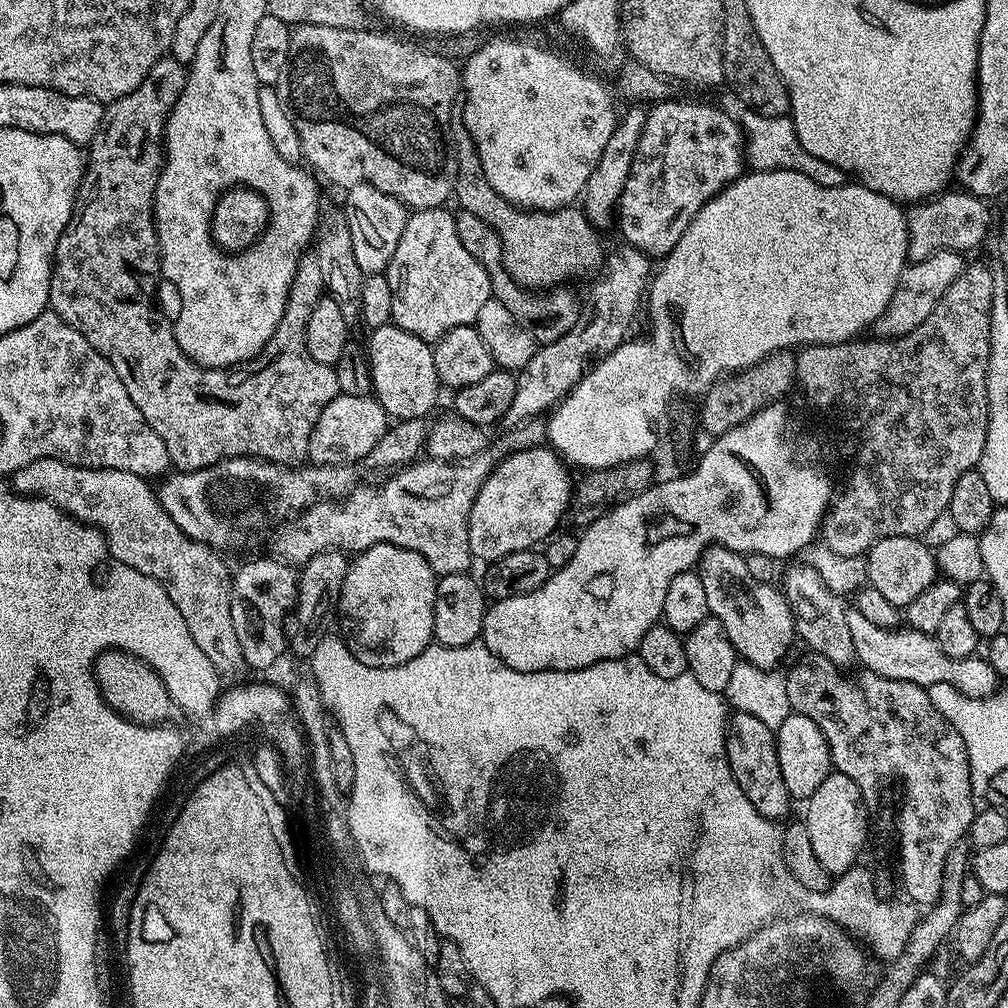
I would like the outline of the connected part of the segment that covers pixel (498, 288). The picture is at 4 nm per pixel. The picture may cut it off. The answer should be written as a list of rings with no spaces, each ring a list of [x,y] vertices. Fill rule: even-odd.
[[[463,210],[457,211],[455,218],[458,238],[462,238],[462,246],[466,246],[467,252],[473,258],[478,258],[478,262],[486,270],[494,299],[502,302],[502,306],[506,306],[506,310],[514,314],[518,323],[536,339],[537,345],[558,342],[558,338],[562,338],[562,334],[566,334],[566,330],[570,330],[570,326],[574,326],[574,322],[580,317],[582,304],[579,299],[576,301],[575,294],[570,290],[571,287],[557,286],[543,294],[522,287],[506,270],[502,242],[492,227],[482,218],[478,218],[478,214],[470,214]]]

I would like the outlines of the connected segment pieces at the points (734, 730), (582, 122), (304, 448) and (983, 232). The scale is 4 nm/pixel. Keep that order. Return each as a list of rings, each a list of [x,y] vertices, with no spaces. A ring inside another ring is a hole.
[[[733,711],[728,718],[727,734],[726,754],[730,770],[738,786],[742,786],[742,794],[750,798],[754,810],[758,810],[766,819],[783,821],[783,816],[794,807],[794,801],[786,790],[786,782],[782,782],[782,766],[778,766],[774,729],[762,726],[762,722],[758,722],[758,718],[754,718],[751,714]]]
[[[492,40],[489,44],[481,43],[471,56],[467,57],[462,64],[462,119],[466,130],[470,130],[470,138],[474,138],[480,165],[484,171],[486,182],[498,190],[502,198],[506,198],[511,204],[520,208],[527,208],[533,212],[553,212],[555,208],[567,208],[573,203],[572,200],[583,193],[586,182],[592,173],[592,165],[602,158],[602,149],[606,147],[606,141],[610,134],[614,134],[614,126],[618,119],[618,108],[612,105],[612,96],[604,89],[604,84],[596,76],[583,72],[576,64],[563,60],[556,52],[548,48],[539,48],[536,44],[523,44],[520,40]]]
[[[171,58],[159,60],[150,70],[150,74],[146,74],[146,78],[142,78],[142,86],[138,86],[138,90],[111,101],[105,107],[98,134],[92,139],[86,152],[86,167],[84,178],[80,182],[80,191],[76,193],[76,207],[72,210],[72,217],[64,228],[64,233],[58,238],[58,246],[52,266],[48,303],[51,311],[57,312],[66,323],[74,326],[74,330],[83,334],[86,342],[90,342],[90,346],[94,346],[94,350],[98,350],[98,354],[102,354],[102,358],[106,358],[106,362],[110,362],[110,366],[114,366],[114,374],[118,374],[118,378],[122,378],[122,386],[126,386],[126,394],[130,394],[130,398],[134,402],[134,406],[138,406],[142,418],[146,418],[146,422],[156,431],[158,438],[162,438],[162,442],[166,442],[168,459],[173,469],[193,472],[194,470],[209,468],[223,460],[233,460],[239,456],[251,456],[254,460],[269,460],[271,464],[282,464],[285,468],[295,468],[308,460],[310,434],[314,430],[322,410],[326,410],[326,406],[334,397],[341,395],[335,367],[331,364],[314,362],[314,358],[310,358],[310,350],[306,350],[306,326],[310,323],[310,313],[314,311],[314,306],[318,306],[318,302],[326,294],[322,270],[318,267],[315,255],[305,254],[301,258],[296,277],[290,286],[290,294],[286,302],[286,310],[282,314],[282,322],[278,322],[278,330],[274,330],[270,342],[266,342],[264,349],[254,359],[247,360],[245,364],[238,364],[234,368],[202,368],[195,364],[178,346],[176,333],[169,317],[167,320],[152,305],[152,287],[156,284],[155,276],[158,276],[158,261],[160,258],[160,243],[156,237],[156,220],[152,216],[152,196],[156,193],[156,179],[160,176],[160,167],[164,165],[164,124],[168,121],[172,107],[176,105],[182,94],[185,79],[185,65]]]
[[[945,190],[938,196],[913,203],[908,213],[908,259],[915,262],[930,258],[942,249],[968,254],[988,236],[992,224],[989,201],[983,196],[975,196],[967,190]]]

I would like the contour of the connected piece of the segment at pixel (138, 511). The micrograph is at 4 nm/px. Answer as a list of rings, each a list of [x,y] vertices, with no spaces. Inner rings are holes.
[[[52,458],[30,462],[10,477],[13,492],[50,500],[75,520],[97,528],[118,562],[157,580],[170,594],[170,602],[178,606],[190,638],[214,662],[221,681],[239,681],[246,665],[234,618],[230,618],[233,573],[230,568],[228,572],[225,557],[217,549],[190,538],[177,526],[148,484],[145,477],[126,470],[74,466]]]

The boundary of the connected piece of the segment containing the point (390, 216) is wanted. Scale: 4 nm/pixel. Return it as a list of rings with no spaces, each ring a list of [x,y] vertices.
[[[356,184],[347,189],[343,196],[342,215],[350,226],[350,238],[354,246],[354,258],[358,258],[358,266],[362,266],[366,274],[387,273],[388,263],[394,258],[394,249],[398,246],[398,238],[402,238],[402,230],[406,230],[409,209],[398,198],[369,184]]]

